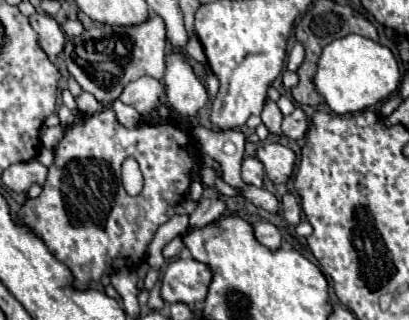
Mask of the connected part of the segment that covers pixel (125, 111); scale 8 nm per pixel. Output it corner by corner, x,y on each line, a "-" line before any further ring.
115,99
115,101
103,101
103,103
109,103
109,105
113,107
113,111
115,111
115,115
117,115
117,119
119,119
121,125
125,125
125,127
135,127
135,125
141,123
141,115
139,115
133,107
121,103
119,99

